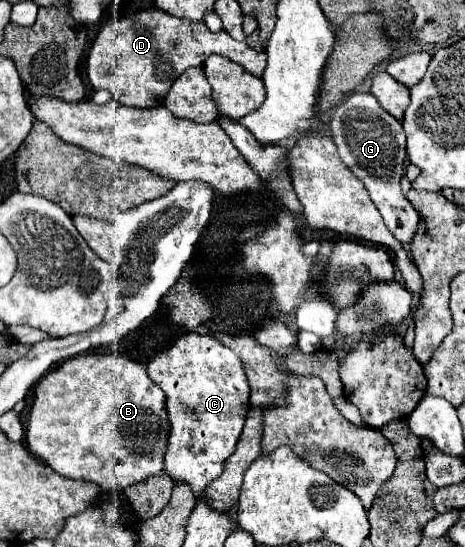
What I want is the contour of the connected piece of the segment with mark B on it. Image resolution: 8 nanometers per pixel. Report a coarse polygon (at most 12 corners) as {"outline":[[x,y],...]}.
{"outline":[[82,354],[34,390],[26,444],[124,490],[162,470],[146,366]]}

